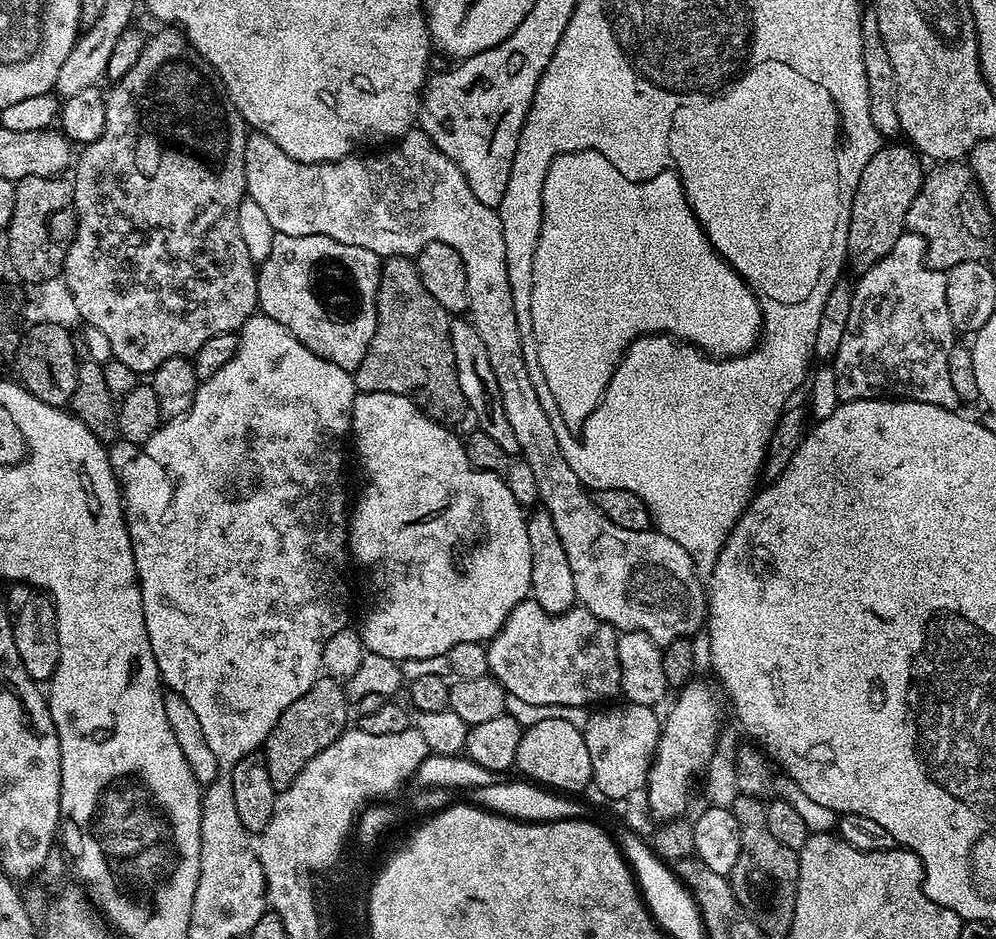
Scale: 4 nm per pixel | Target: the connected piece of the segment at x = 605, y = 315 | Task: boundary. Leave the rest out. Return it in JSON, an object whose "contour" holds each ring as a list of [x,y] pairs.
{"contour":[[[593,148],[590,150],[582,150],[581,152],[567,152],[561,156],[556,156],[550,162],[550,166],[546,170],[546,178],[542,182],[542,224],[540,226],[540,233],[538,234],[538,242],[536,249],[532,255],[532,285],[528,291],[528,321],[532,324],[532,339],[536,343],[536,353],[538,354],[538,366],[542,366],[542,378],[546,378],[546,386],[550,386],[550,394],[554,394],[554,402],[558,402],[558,410],[562,414],[562,422],[566,422],[566,426],[570,429],[576,430],[580,428],[584,412],[588,412],[588,408],[598,407],[600,399],[604,397],[604,392],[608,388],[610,378],[614,374],[617,364],[620,359],[624,357],[624,351],[628,349],[639,336],[651,336],[653,334],[663,334],[666,336],[675,336],[676,339],[684,341],[686,344],[692,344],[695,348],[702,352],[707,352],[708,355],[717,358],[727,358],[730,356],[743,356],[746,352],[751,352],[756,346],[756,341],[760,339],[761,331],[764,327],[765,313],[760,312],[761,301],[758,299],[755,291],[749,288],[747,282],[739,276],[738,273],[728,265],[727,260],[723,260],[716,252],[716,248],[708,241],[708,236],[704,232],[704,227],[698,222],[698,218],[694,214],[694,210],[690,206],[690,202],[684,193],[684,187],[680,181],[680,177],[676,175],[675,171],[665,170],[651,176],[649,180],[631,180],[617,170],[614,165],[606,159],[602,154],[598,154]]]}

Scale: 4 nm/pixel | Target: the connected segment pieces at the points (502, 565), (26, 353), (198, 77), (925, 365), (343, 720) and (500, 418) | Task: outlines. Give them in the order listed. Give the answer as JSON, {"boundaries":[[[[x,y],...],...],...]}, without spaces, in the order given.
{"boundaries":[[[[362,392],[357,395],[354,406],[352,407],[352,426],[350,429],[351,439],[356,439],[356,456],[360,459],[360,468],[364,471],[364,489],[360,492],[360,497],[355,497],[354,503],[350,508],[350,515],[346,525],[346,548],[350,553],[353,561],[357,560],[366,571],[369,572],[368,580],[372,583],[372,592],[376,597],[372,600],[372,609],[364,616],[364,621],[358,624],[358,631],[361,636],[361,641],[364,643],[367,651],[378,654],[382,658],[390,658],[397,662],[406,659],[434,658],[436,655],[447,656],[448,652],[454,646],[458,646],[458,642],[487,642],[492,637],[498,634],[498,630],[506,622],[506,618],[510,614],[510,610],[514,610],[514,606],[518,606],[523,600],[529,599],[532,587],[530,586],[530,534],[526,534],[526,519],[525,509],[514,498],[514,494],[510,494],[510,486],[507,479],[503,475],[487,472],[486,470],[478,470],[466,458],[466,450],[464,449],[461,437],[456,437],[455,431],[449,430],[443,424],[436,424],[430,417],[424,415],[416,405],[411,404],[405,396],[398,394],[390,394],[389,392]]],[[[36,324],[33,328],[25,327],[16,351],[15,375],[19,383],[34,398],[46,402],[55,408],[71,405],[72,395],[78,382],[78,355],[72,336],[60,324]]],[[[164,26],[159,29],[161,32],[156,32],[153,36],[149,35],[144,41],[144,49],[142,54],[138,54],[138,62],[134,62],[134,66],[122,79],[115,81],[111,85],[112,89],[107,89],[106,92],[106,126],[102,130],[102,134],[94,142],[83,145],[81,154],[74,164],[74,172],[76,168],[76,176],[71,177],[72,189],[74,190],[74,202],[76,203],[76,237],[72,239],[70,250],[66,254],[66,262],[64,263],[64,271],[62,273],[64,279],[70,286],[73,292],[75,305],[77,310],[75,315],[81,317],[87,327],[97,328],[102,330],[102,334],[106,334],[106,338],[110,342],[110,350],[114,359],[118,362],[126,362],[126,366],[130,366],[130,370],[134,370],[137,374],[151,374],[156,371],[158,366],[162,366],[162,362],[166,362],[166,358],[178,358],[186,356],[189,358],[195,357],[196,352],[202,346],[202,342],[206,342],[206,338],[214,338],[214,334],[226,334],[227,332],[236,332],[244,323],[251,318],[257,311],[256,303],[256,274],[258,271],[257,265],[250,258],[250,250],[246,250],[246,242],[242,242],[242,234],[238,230],[238,206],[246,198],[248,187],[246,186],[246,142],[250,135],[250,129],[245,124],[242,114],[234,106],[234,102],[228,96],[228,91],[224,88],[224,83],[220,81],[220,77],[216,75],[216,71],[210,67],[208,61],[202,59],[198,53],[192,49],[192,44],[184,36],[184,33],[175,26]]],[[[906,230],[898,242],[894,242],[892,249],[857,279],[860,281],[855,281],[846,334],[842,334],[842,346],[838,346],[834,357],[841,401],[899,398],[926,402],[939,408],[956,410],[961,407],[962,401],[951,386],[947,370],[947,355],[954,345],[954,329],[947,310],[947,278],[945,273],[928,265],[925,254],[924,239]]],[[[325,675],[317,678],[314,686],[310,686],[310,690],[306,690],[298,702],[286,706],[274,730],[270,730],[264,739],[262,749],[266,770],[270,770],[270,782],[278,794],[285,792],[290,782],[298,778],[302,766],[306,766],[314,754],[322,754],[330,742],[337,740],[346,731],[350,724],[348,712],[350,716],[350,700],[341,681]]],[[[456,318],[448,325],[450,346],[454,346],[454,366],[458,370],[458,386],[462,386],[462,394],[466,398],[471,415],[476,415],[475,427],[479,431],[490,434],[502,450],[510,454],[520,452],[518,438],[514,438],[514,429],[506,419],[506,410],[502,410],[502,394],[498,390],[498,378],[494,378],[494,370],[490,367],[490,358],[486,355],[486,342],[478,335],[471,319]]]]}

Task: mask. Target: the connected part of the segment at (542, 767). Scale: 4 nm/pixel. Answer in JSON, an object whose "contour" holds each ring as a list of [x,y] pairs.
{"contour":[[[547,718],[521,731],[514,768],[521,772],[521,777],[564,794],[578,794],[574,792],[592,784],[590,750],[586,750],[584,733],[562,718]]]}

